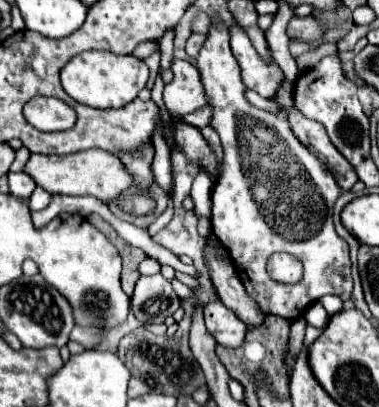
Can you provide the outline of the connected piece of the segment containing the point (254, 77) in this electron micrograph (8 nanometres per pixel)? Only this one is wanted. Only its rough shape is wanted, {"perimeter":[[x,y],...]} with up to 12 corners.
{"perimeter":[[231,28],[231,52],[245,86],[271,98],[283,80],[257,54],[243,28]]}

